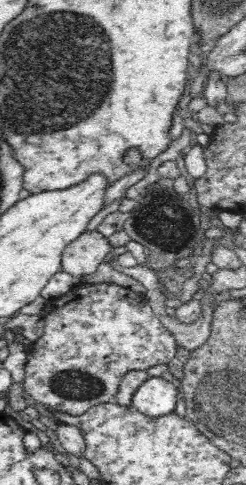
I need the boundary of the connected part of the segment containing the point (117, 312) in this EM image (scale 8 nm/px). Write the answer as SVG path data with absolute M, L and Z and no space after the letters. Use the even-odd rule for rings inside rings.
M82 282L80 285L74 287L70 292L66 293L66 295L56 297L56 299L46 300L46 306L41 317L45 324L44 334L27 349L27 363L25 368L25 378L23 379L23 387L37 402L40 402L51 409L55 409L55 411L68 413L68 416L83 415L83 413L86 413L86 410L90 409L93 405L100 405L108 402L116 404L117 401L115 395L118 393L120 382L122 381L122 377L126 375L126 372L147 371L148 369L158 365L168 365L178 354L175 337L170 334L168 329L164 328L162 323L160 323L158 317L153 313L151 305L148 304L148 301L144 298L144 295L134 293L134 291L114 283L110 284L107 282L90 285Z

